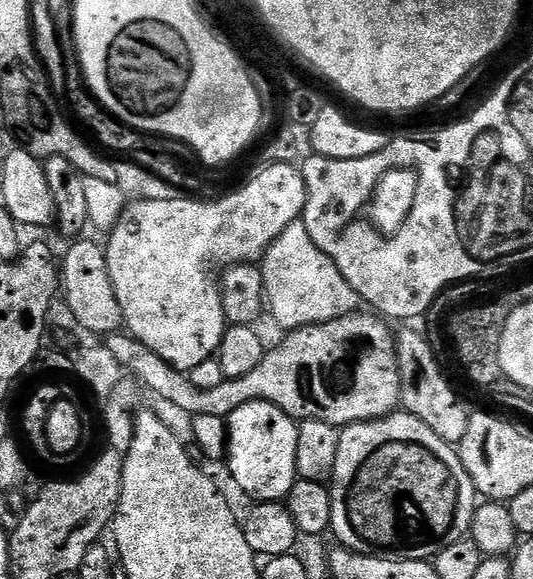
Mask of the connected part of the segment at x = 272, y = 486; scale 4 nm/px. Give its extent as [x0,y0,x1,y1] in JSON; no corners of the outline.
[225,400,299,502]

